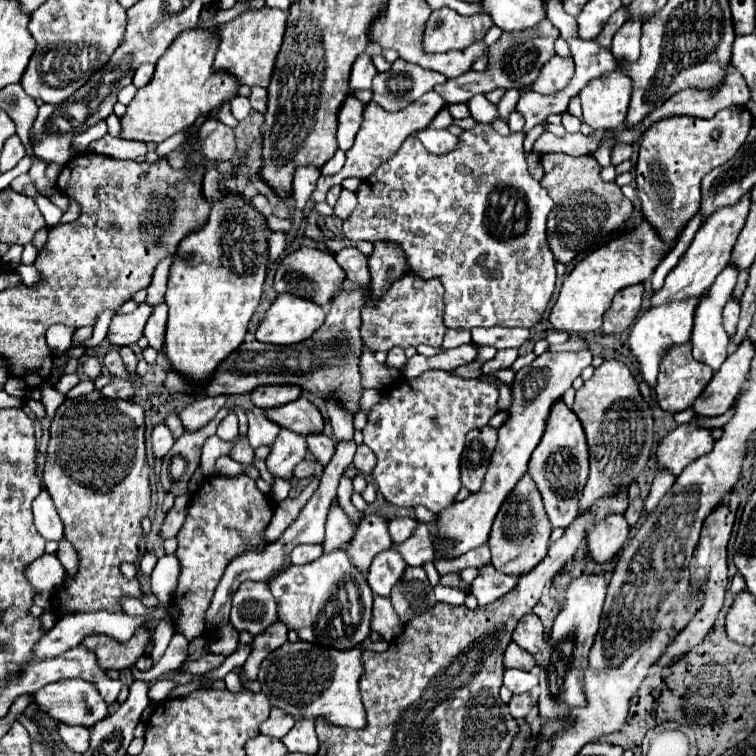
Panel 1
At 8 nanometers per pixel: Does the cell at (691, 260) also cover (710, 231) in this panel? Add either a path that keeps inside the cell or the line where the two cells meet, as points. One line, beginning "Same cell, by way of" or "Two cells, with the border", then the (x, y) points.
Same cell, by way of (690, 257)

